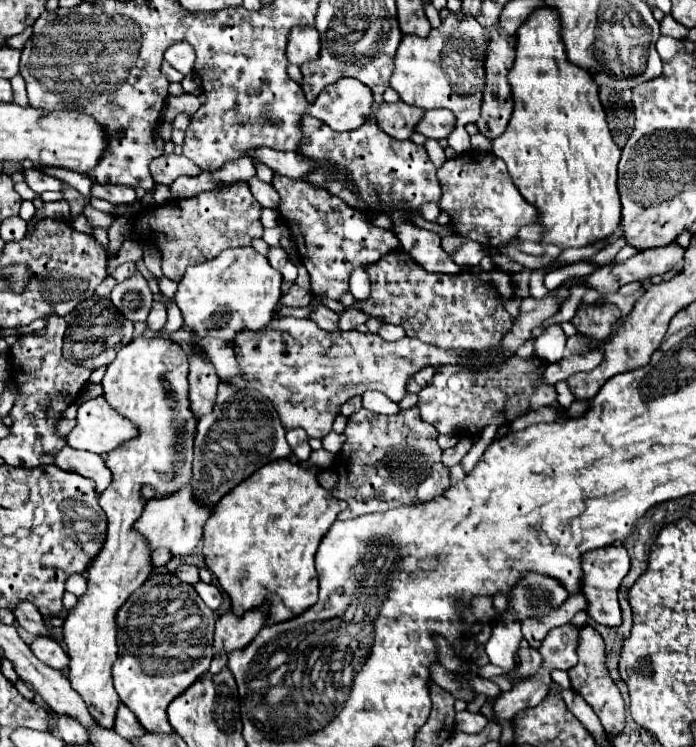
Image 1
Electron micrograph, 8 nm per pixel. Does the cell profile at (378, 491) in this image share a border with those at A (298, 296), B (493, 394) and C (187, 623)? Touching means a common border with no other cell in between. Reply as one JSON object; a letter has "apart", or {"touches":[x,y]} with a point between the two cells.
{"A":"apart","B":{"touches":[426,421]},"C":"apart"}

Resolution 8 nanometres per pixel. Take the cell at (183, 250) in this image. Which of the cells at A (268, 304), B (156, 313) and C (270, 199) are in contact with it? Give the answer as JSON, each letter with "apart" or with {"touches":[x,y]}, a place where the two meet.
{"A":{"touches":[213,258]},"B":"apart","C":{"touches":[254,196]}}

